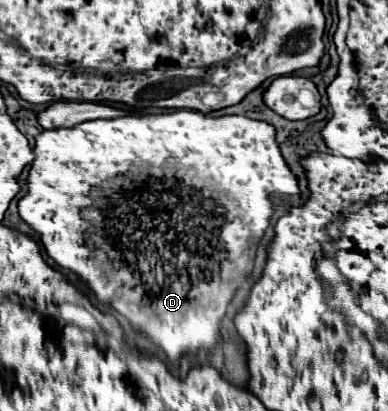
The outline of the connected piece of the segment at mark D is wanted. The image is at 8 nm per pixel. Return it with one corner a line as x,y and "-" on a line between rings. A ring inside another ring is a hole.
178,109
178,111
170,111
170,113
162,113
162,115
144,115
144,117
134,117
134,115
126,115
126,117
116,117
116,119
96,119
96,121
86,121
86,123
80,123
80,125
76,125
76,127
72,127
72,129
54,129
54,131
44,131
44,133
40,133
40,135
38,135
38,137
36,137
36,147
34,147
34,155
36,155
36,157
34,157
34,161
32,161
32,167
30,167
30,175
28,175
28,193
26,193
26,195
24,195
24,197
22,197
22,199
20,199
20,203
18,203
18,211
20,211
20,217
22,217
22,219
24,219
24,221
26,221
26,223
28,223
28,225
30,225
30,227
32,227
32,229
34,229
34,231
38,231
38,233
40,233
40,235
42,235
42,243
44,243
44,247
46,247
46,251
48,251
48,255
50,255
50,257
52,257
52,259
54,259
54,261
56,261
56,263
58,263
58,265
60,265
60,267
64,267
64,269
70,269
70,271
74,271
74,273
78,273
78,275
80,275
80,277
82,277
82,279
84,279
84,281
86,281
86,283
90,283
90,279
108,279
108,281
110,281
110,279
120,279
120,285
124,285
124,279
126,279
126,291
124,291
124,287
122,287
122,293
120,293
120,291
118,291
118,293
114,293
114,295
110,295
110,305
112,305
112,307
114,307
114,309
118,309
118,313
120,313
120,315
124,315
124,317
126,317
126,319
130,319
130,323
132,323
132,325
134,325
134,327
136,327
136,329
142,329
142,331
144,331
144,333
146,333
146,335
148,335
148,337
150,337
150,339
152,339
152,341
154,341
154,343
156,343
156,345
158,345
158,347
162,347
162,349
164,349
164,351
166,351
166,353
168,353
168,357
170,357
170,361
172,361
172,363
178,363
178,359
180,359
180,355
182,355
182,353
184,353
184,351
196,351
196,349
200,349
200,347
202,347
202,349
212,349
212,347
214,347
214,345
216,345
216,343
220,343
220,341
222,341
222,339
220,339
220,329
218,329
218,323
220,323
220,321
218,321
218,317
222,317
222,315
224,315
224,311
226,311
226,307
228,307
228,303
230,303
230,299
232,299
232,295
234,295
234,289
236,289
236,287
240,287
240,285
242,285
242,281
244,281
244,280
245,280
245,279
246,279
246,278
247,278
247,276
248,276
248,273
250,273
250,271
252,271
252,263
254,263
254,257
255,257
255,251
256,251
256,248
257,248
257,246
258,246
258,244
259,244
259,242
260,242
260,240
261,240
261,238
262,238
262,237
263,237
263,235
264,235
264,229
266,229
266,227
268,227
268,215
272,215
272,203
270,203
270,197
274,197
274,195
298,195
298,193
300,193
300,189
298,189
298,181
296,181
296,177
294,177
294,173
292,173
292,171
290,171
290,169
288,169
288,165
286,165
286,161
284,161
284,157
282,157
282,153
280,153
280,149
278,149
278,143
276,143
276,137
274,137
274,133
276,133
276,131
274,131
274,127
272,127
272,125
270,125
270,123
266,123
266,121
256,121
256,119
248,119
248,117
242,117
242,115
222,115
222,117
212,117
212,115
204,115
204,113
198,113
198,111
186,111
186,109
-
108,181
110,181
110,185
108,185
108,191
110,191
110,197
106,197
106,201
102,201
102,187
104,187
104,183
108,183
-
84,209
90,209
90,213
86,213
86,219
84,219
84,217
82,217
82,211
84,211
-
110,251
112,251
112,253
118,253
118,259
120,259
120,261
110,261
110,259
114,259
114,257
110,257
110,255
112,255
112,253
110,253

